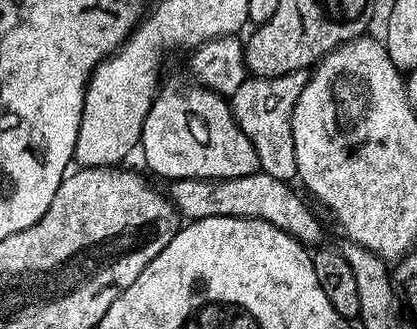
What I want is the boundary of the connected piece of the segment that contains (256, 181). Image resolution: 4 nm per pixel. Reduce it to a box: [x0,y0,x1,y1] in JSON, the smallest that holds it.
[169,170,323,246]

